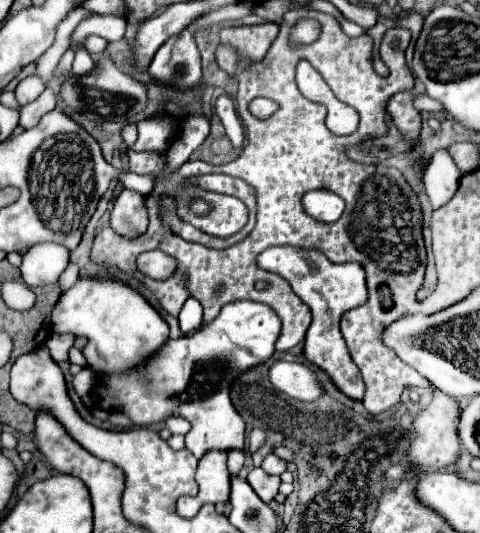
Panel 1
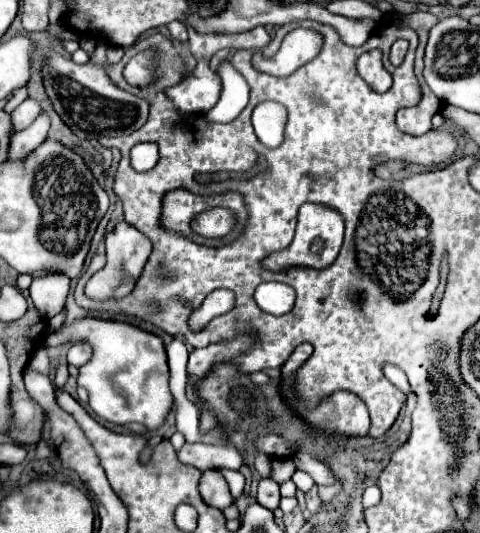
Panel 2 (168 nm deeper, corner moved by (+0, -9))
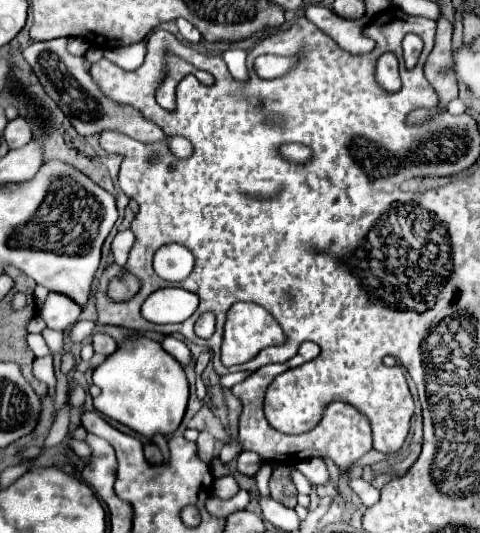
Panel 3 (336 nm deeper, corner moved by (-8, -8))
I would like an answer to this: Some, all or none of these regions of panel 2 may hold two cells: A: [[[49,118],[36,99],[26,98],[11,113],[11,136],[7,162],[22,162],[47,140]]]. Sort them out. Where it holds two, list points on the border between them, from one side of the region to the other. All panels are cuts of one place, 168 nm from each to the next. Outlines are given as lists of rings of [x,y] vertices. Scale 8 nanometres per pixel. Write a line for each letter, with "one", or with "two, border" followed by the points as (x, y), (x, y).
A: two, border (41, 112), (26, 127), (11, 134)

